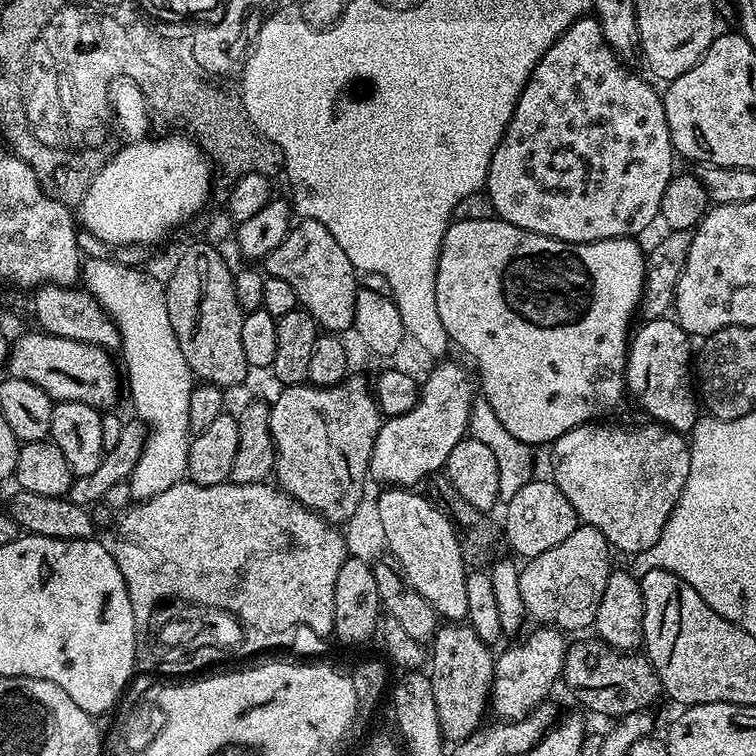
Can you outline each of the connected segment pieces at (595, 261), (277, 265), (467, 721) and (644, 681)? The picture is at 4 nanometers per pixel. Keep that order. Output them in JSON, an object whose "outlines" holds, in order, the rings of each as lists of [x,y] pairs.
{"outlines":[[[[499,218],[479,220],[478,222],[466,222],[465,220],[453,219],[452,223],[448,225],[446,234],[442,238],[440,257],[438,258],[438,266],[436,267],[436,297],[438,298],[438,314],[442,317],[442,326],[446,326],[446,334],[448,335],[449,341],[451,341],[455,347],[457,344],[457,346],[476,363],[476,368],[480,371],[480,384],[478,380],[479,391],[480,388],[484,391],[481,392],[482,398],[486,402],[490,402],[490,407],[494,409],[494,414],[498,414],[498,422],[502,422],[502,426],[506,426],[506,430],[510,430],[510,434],[514,434],[514,438],[518,438],[522,443],[533,446],[539,446],[539,444],[545,444],[545,446],[551,445],[558,438],[562,438],[562,434],[566,434],[571,428],[576,428],[580,424],[596,422],[601,418],[607,417],[604,416],[607,412],[614,411],[615,408],[623,402],[624,398],[626,399],[625,372],[627,370],[630,329],[633,327],[632,315],[637,315],[644,286],[646,252],[643,247],[640,249],[640,242],[639,239],[629,238],[627,236],[623,236],[622,238],[610,238],[609,240],[599,240],[598,242],[578,242],[577,244],[574,242],[562,242],[561,240],[555,240],[549,236],[534,234],[530,230],[522,230],[518,226],[514,226],[510,222]]],[[[301,219],[287,238],[264,257],[262,268],[267,275],[282,278],[293,288],[299,307],[308,311],[325,333],[344,334],[353,327],[358,270],[322,222]]],[[[466,622],[441,623],[430,641],[430,647],[430,675],[434,686],[434,707],[438,710],[438,726],[445,741],[459,742],[485,723],[484,711],[487,713],[490,708],[496,669],[494,652]]],[[[591,638],[568,644],[568,653],[564,655],[562,684],[576,695],[580,704],[585,704],[592,712],[600,716],[619,718],[651,709],[656,699],[661,699],[660,679],[647,655],[636,652],[619,652],[605,640]]]]}

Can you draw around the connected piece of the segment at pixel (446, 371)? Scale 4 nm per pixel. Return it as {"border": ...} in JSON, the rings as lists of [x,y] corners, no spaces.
{"border":[[[440,362],[435,365],[432,372],[422,380],[420,384],[420,399],[416,401],[415,406],[410,409],[409,412],[400,412],[396,416],[389,416],[383,421],[378,430],[378,438],[374,442],[374,450],[372,451],[372,457],[368,463],[368,471],[371,479],[381,480],[381,485],[384,486],[416,486],[419,480],[424,480],[428,475],[431,477],[433,474],[439,473],[441,469],[447,465],[448,459],[450,458],[450,450],[454,450],[454,446],[458,446],[460,440],[465,439],[466,433],[468,432],[468,419],[470,418],[470,410],[472,409],[472,399],[474,393],[474,384],[468,381],[468,376],[464,373],[464,368],[460,364],[444,364],[448,362]]]}

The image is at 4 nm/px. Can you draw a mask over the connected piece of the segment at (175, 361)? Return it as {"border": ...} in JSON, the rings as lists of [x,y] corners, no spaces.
{"border":[[[88,258],[81,263],[79,278],[84,291],[102,305],[120,331],[119,351],[124,352],[122,368],[126,373],[126,392],[127,395],[128,392],[132,395],[132,404],[137,412],[135,415],[148,430],[142,458],[138,458],[138,466],[134,466],[128,480],[133,501],[136,502],[162,494],[162,490],[170,490],[170,486],[181,483],[187,477],[190,394],[194,387],[193,372],[178,348],[178,341],[170,324],[169,311],[166,308],[165,281],[143,272],[144,270],[140,266],[122,264],[115,258]]]}

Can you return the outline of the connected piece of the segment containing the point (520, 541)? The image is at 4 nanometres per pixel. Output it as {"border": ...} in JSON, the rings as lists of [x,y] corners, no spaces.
{"border":[[[533,478],[510,498],[510,502],[503,509],[504,524],[502,520],[502,536],[508,544],[517,552],[517,557],[524,556],[525,561],[532,560],[538,554],[546,554],[553,546],[558,546],[574,534],[578,526],[578,517],[574,506],[570,506],[570,498],[558,490],[558,486],[551,479],[539,480]]]}

